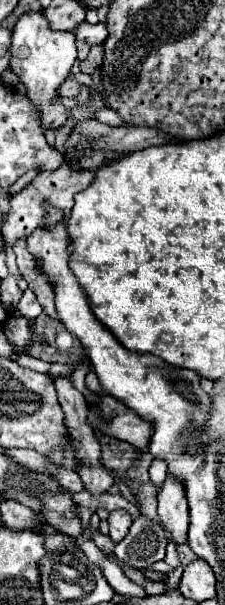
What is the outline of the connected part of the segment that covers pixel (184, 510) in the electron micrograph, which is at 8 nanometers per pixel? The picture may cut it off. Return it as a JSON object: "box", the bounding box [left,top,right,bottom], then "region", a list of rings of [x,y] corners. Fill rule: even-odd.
{"box":[157,474,189,544],"region":[[[167,474],[165,482],[157,494],[159,500],[159,518],[163,526],[169,530],[175,544],[187,542],[187,526],[189,526],[189,508],[181,482]]]}

